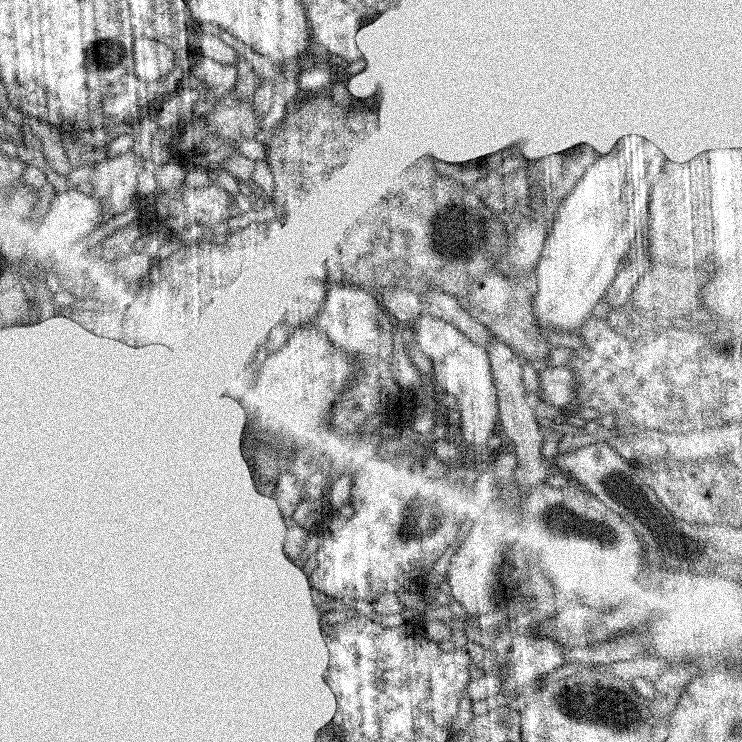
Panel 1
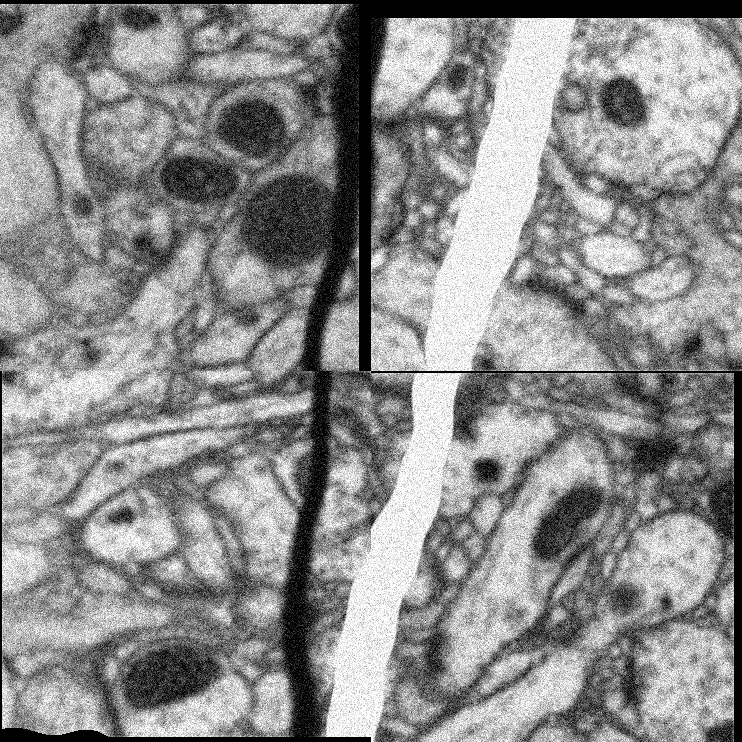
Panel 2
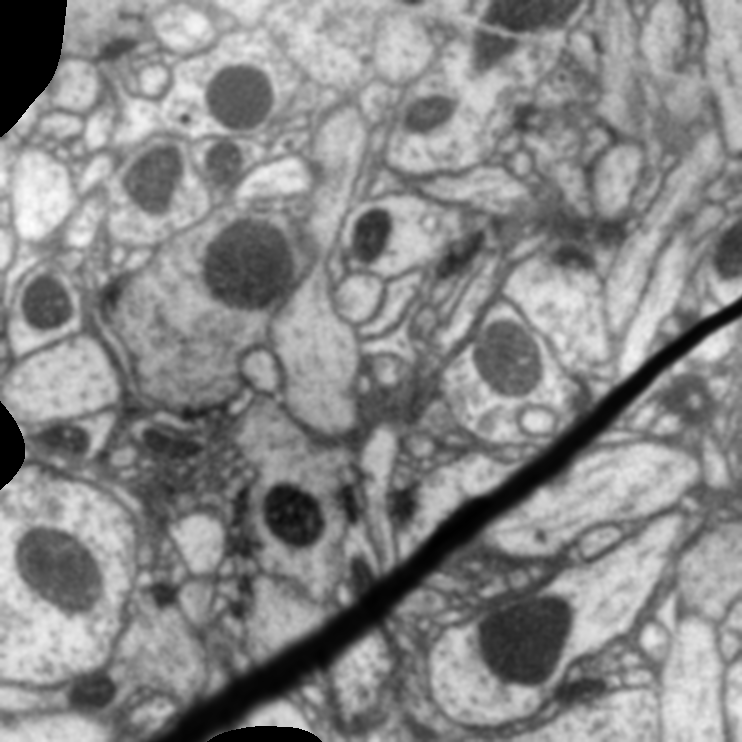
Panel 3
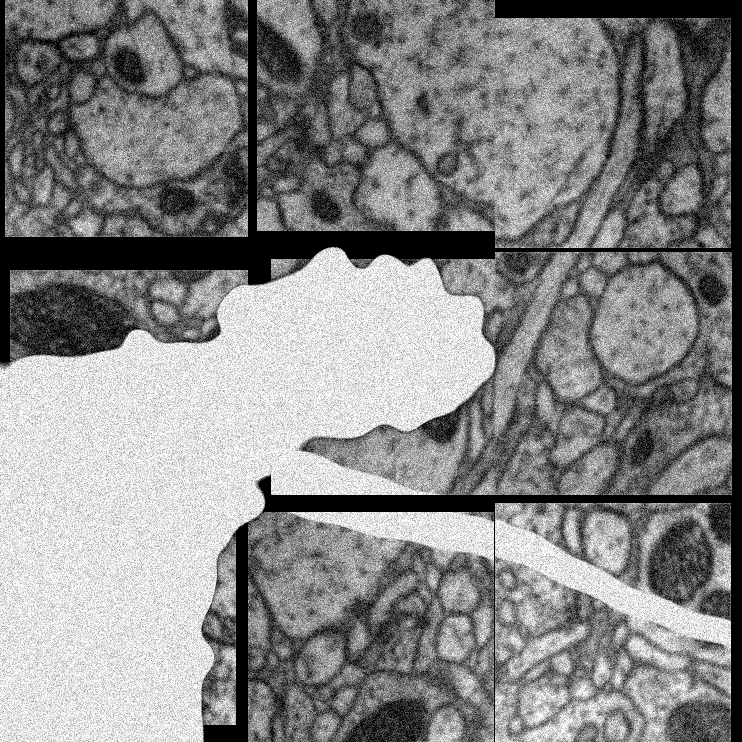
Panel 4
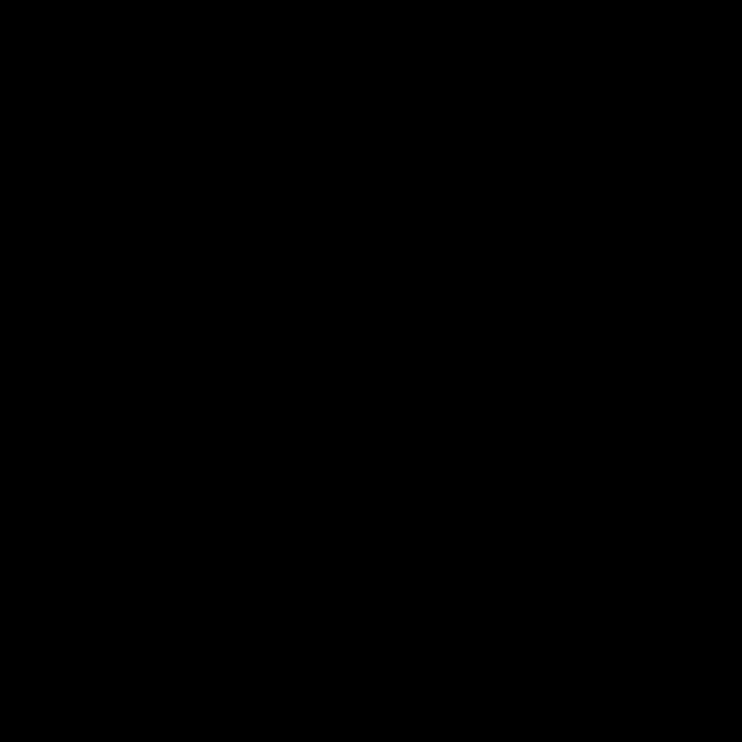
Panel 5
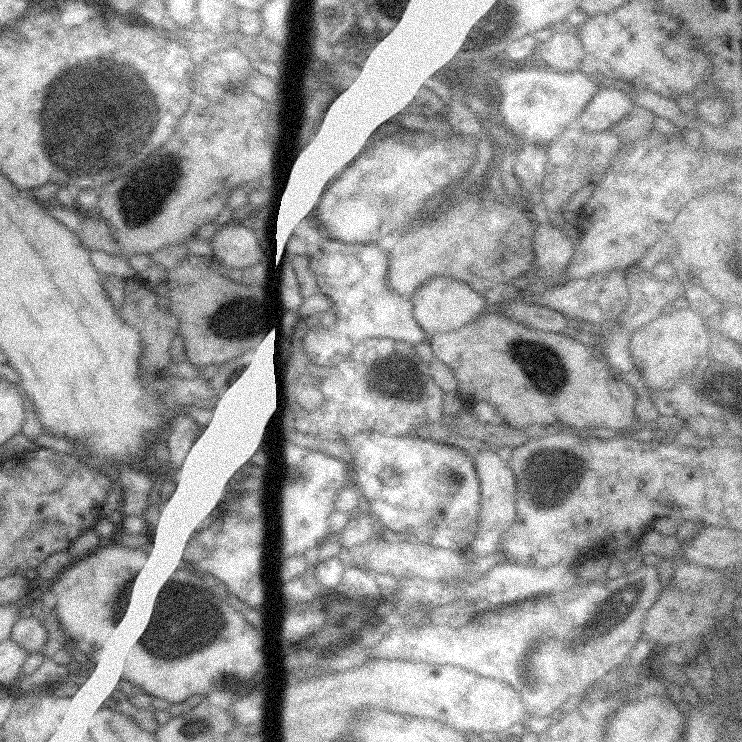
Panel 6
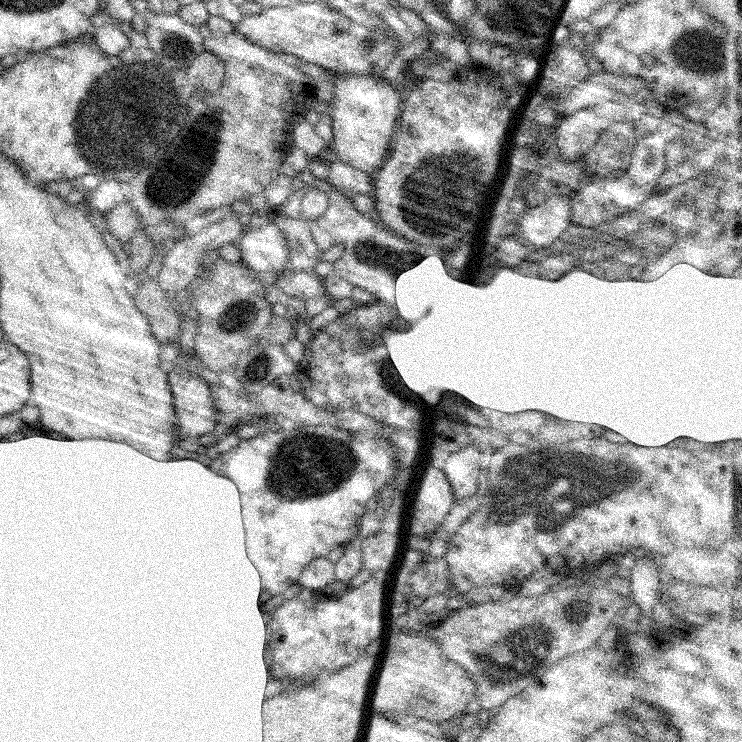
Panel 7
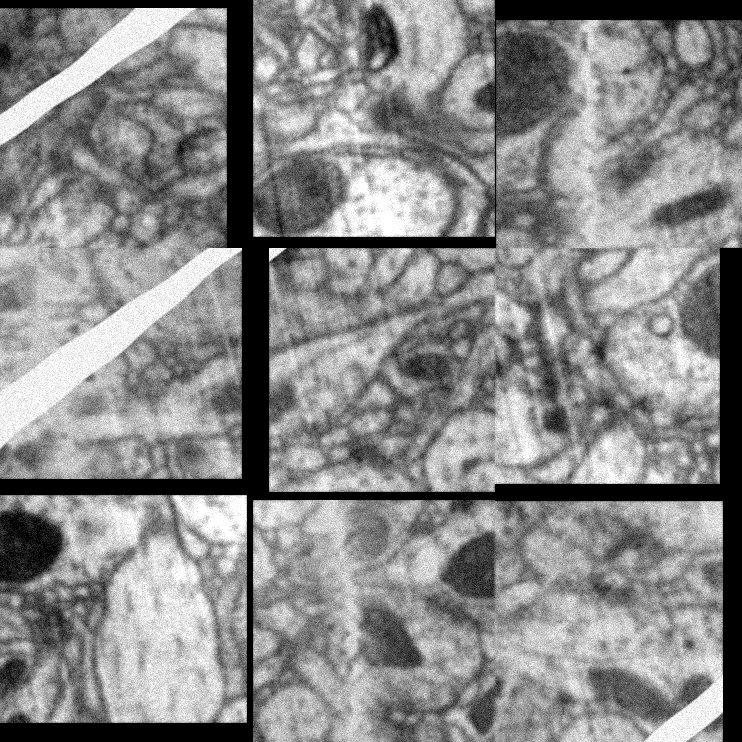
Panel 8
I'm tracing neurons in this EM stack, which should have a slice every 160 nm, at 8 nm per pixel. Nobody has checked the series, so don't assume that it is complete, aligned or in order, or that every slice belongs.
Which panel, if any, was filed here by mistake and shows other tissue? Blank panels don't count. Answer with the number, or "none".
4

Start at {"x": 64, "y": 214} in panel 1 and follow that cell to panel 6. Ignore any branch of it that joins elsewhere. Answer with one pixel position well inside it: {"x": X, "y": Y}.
{"x": 234, "y": 246}

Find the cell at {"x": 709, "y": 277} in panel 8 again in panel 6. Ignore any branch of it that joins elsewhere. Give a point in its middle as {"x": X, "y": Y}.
{"x": 380, "y": 191}

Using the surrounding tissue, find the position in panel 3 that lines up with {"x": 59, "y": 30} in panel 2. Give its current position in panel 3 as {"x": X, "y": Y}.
{"x": 104, "y": 30}

